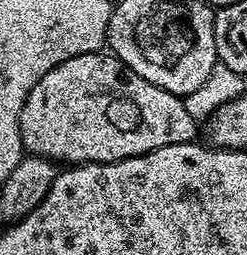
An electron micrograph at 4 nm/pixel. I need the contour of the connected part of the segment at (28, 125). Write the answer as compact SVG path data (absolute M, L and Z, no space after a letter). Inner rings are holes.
M109 52L83 53L81 56L65 60L55 68L50 69L37 84L30 89L29 96L26 97L25 104L22 106L21 116L19 117L19 131L23 141L24 151L28 155L37 158L49 158L56 164L82 164L84 162L116 162L125 160L133 156L141 156L153 152L157 148L165 148L169 144L181 144L182 142L194 142L198 137L197 126L198 119L195 119L185 109L182 97L164 89L157 88L156 85L150 84L144 77L137 72L133 72L125 63L115 55Z

